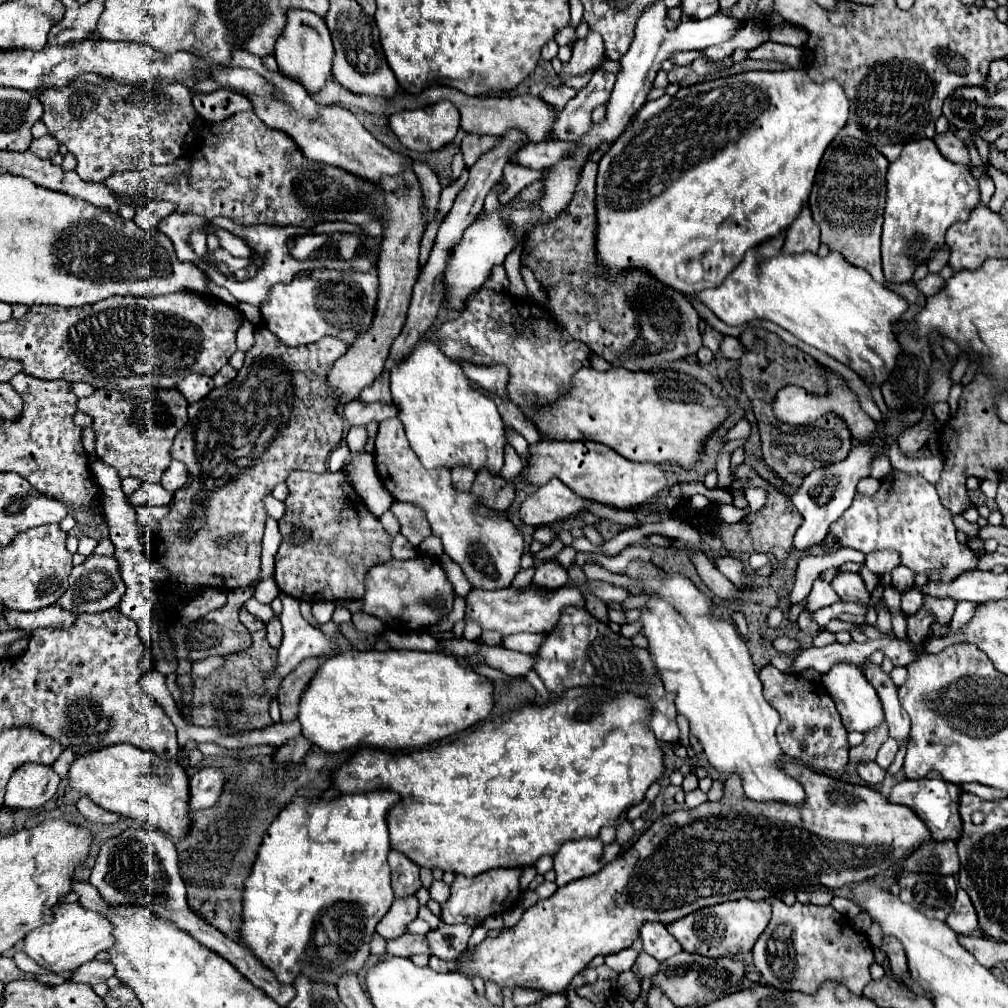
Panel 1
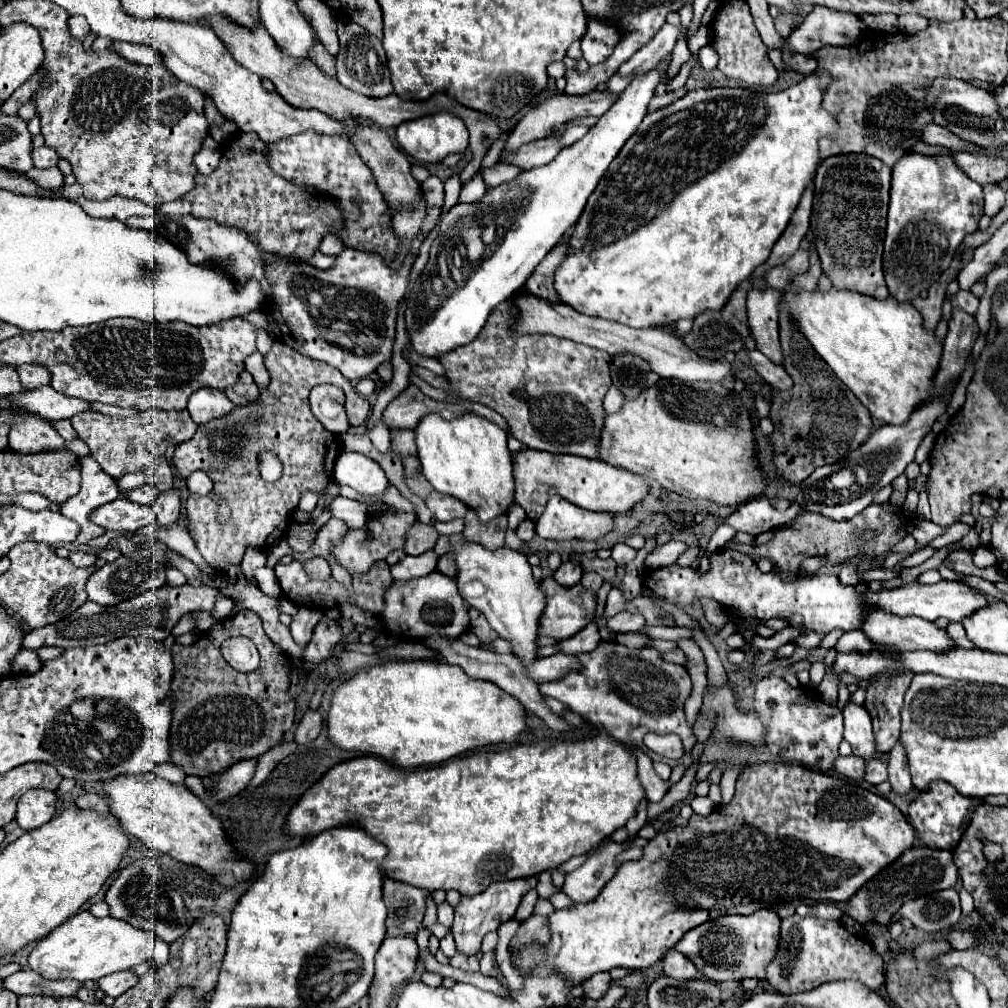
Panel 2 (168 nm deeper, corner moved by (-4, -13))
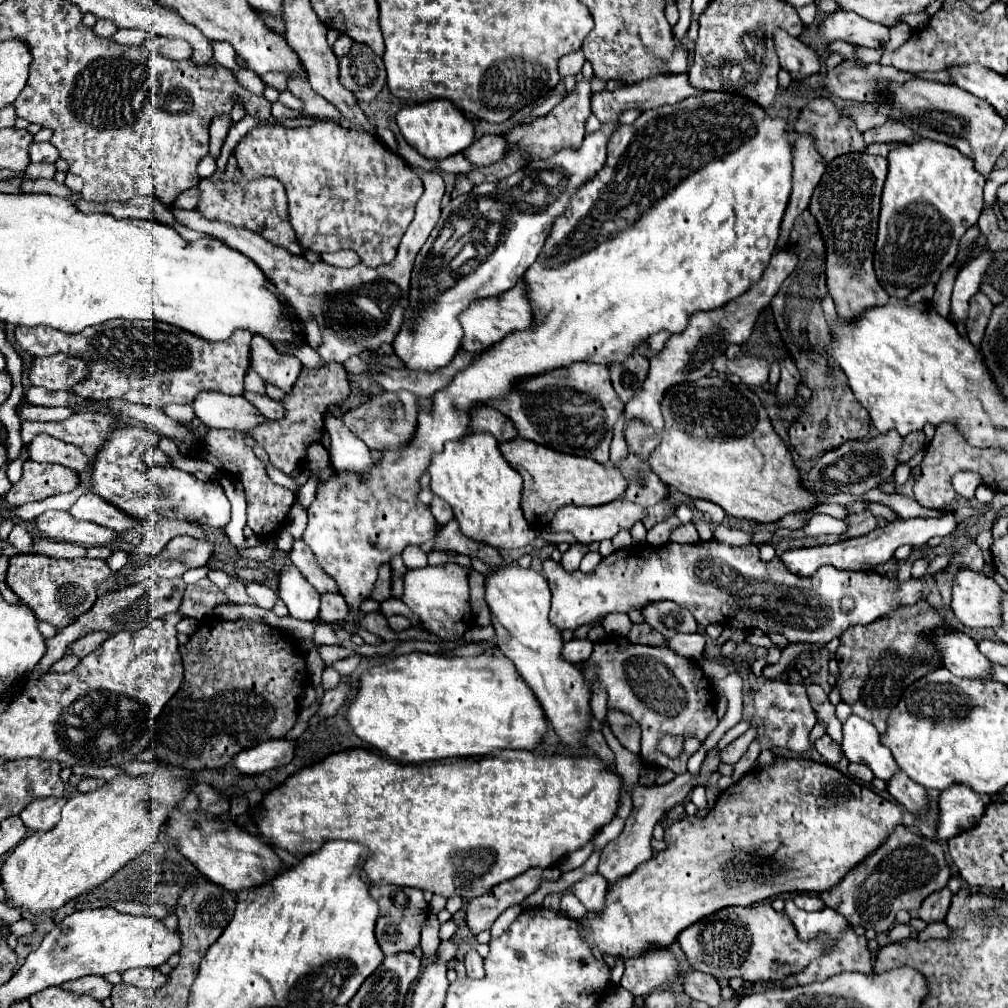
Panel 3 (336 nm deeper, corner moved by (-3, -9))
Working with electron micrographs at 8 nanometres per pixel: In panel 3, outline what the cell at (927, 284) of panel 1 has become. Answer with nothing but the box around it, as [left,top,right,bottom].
[966,293,992,345]

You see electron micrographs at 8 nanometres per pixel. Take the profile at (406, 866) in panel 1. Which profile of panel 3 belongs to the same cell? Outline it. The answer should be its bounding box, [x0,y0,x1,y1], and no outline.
[368,885,428,955]

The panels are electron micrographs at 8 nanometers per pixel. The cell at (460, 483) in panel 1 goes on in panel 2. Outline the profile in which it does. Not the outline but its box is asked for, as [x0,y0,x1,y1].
[425,493,469,521]

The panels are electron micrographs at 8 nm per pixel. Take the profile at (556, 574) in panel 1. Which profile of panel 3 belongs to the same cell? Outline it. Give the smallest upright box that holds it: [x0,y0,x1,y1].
[562,543,588,571]

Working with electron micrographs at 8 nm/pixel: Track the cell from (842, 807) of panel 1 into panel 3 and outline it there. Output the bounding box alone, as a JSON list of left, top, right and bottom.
[578,759,902,959]

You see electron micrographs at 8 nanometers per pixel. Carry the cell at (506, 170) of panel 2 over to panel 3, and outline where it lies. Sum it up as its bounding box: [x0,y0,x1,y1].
[438,153,474,175]

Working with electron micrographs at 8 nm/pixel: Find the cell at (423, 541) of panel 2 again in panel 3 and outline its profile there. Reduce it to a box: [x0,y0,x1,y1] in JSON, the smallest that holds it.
[402,547,428,569]

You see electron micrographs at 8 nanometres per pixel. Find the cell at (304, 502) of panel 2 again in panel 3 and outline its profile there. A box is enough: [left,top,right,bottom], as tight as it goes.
[267,466,296,492]

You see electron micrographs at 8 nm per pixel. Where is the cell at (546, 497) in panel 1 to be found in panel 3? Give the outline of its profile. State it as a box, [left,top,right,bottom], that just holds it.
[548,499,648,545]

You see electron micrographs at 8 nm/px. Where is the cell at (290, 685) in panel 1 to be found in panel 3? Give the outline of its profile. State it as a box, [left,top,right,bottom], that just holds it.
[318,593,348,623]

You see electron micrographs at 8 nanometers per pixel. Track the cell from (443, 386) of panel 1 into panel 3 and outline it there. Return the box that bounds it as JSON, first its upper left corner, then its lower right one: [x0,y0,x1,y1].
[428,433,538,549]

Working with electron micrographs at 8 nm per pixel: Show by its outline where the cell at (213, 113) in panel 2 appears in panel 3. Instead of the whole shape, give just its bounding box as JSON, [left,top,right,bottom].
[210,117,232,159]

